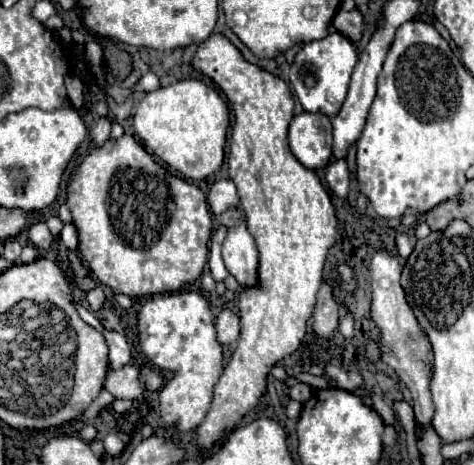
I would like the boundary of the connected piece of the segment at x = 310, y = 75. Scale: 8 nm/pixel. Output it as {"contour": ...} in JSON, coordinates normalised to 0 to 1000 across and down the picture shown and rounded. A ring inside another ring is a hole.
{"contour":[[[698,71],[686,84],[639,97],[639,105],[631,105],[631,114],[622,118],[622,131],[614,140],[614,161],[610,161],[618,196],[631,222],[639,226],[639,234],[652,243],[681,243],[690,252],[707,252],[728,217],[741,157],[753,140],[753,127],[757,123],[745,92],[719,71]]]}

